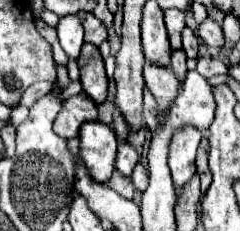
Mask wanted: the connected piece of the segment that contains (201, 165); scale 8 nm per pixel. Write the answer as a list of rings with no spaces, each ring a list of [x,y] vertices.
[[[203,137],[201,145],[197,149],[197,175],[201,179],[201,191],[205,193],[209,183],[211,183],[211,171],[207,167],[207,149],[209,149],[209,141]]]

